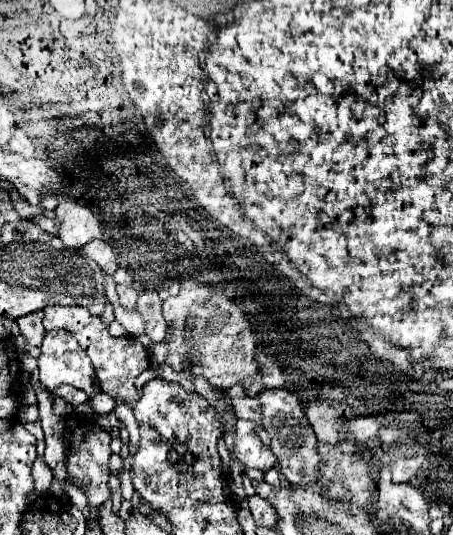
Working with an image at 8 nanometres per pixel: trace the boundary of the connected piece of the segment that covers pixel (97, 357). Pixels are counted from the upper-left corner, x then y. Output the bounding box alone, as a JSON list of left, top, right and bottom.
[44,305,148,407]

